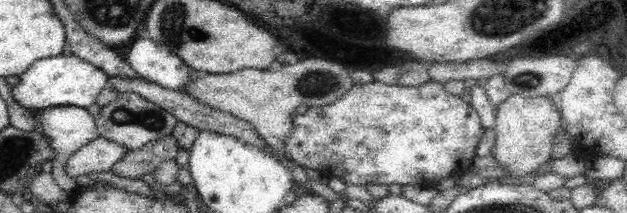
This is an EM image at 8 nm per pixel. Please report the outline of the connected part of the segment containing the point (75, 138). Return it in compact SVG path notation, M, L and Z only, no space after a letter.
M70 106L48 108L40 114L40 126L42 126L42 133L47 138L50 150L53 152L52 177L66 194L70 195L70 197L77 196L81 186L78 185L74 178L70 178L65 173L65 162L74 152L99 137L99 132L95 127L95 117L90 115L88 110L84 108Z

